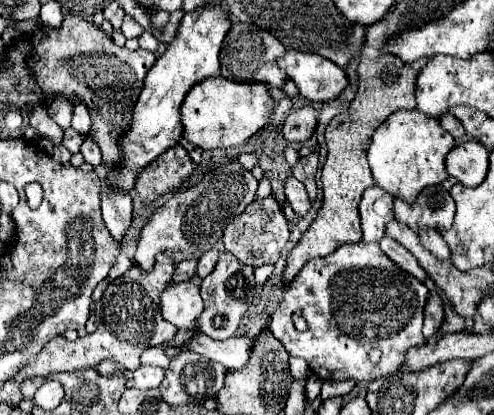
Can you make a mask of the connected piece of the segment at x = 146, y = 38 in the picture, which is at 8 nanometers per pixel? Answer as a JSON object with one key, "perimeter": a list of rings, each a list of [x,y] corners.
{"perimeter":[[[145,30],[145,32],[143,32],[143,34],[141,34],[137,40],[139,40],[139,46],[141,46],[141,48],[151,50],[151,52],[155,52],[155,50],[157,50],[157,46],[159,46],[157,38],[155,38],[155,36],[153,36],[149,30]]]}

